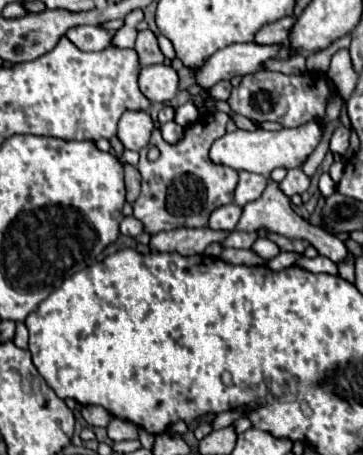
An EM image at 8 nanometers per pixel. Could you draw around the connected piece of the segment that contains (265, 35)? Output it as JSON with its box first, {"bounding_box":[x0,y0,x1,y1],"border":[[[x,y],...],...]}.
{"bounding_box":[255,16,297,44],"border":[[[295,16],[281,18],[279,22],[271,22],[259,30],[259,34],[255,36],[255,42],[259,42],[259,44],[285,44],[287,34],[291,32],[291,26],[295,22],[297,22]]]}

